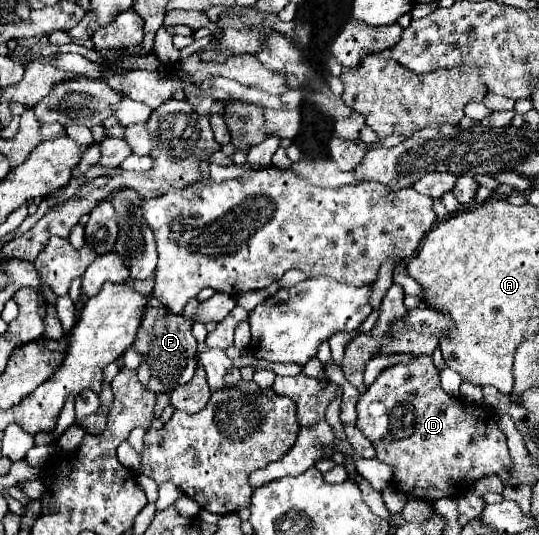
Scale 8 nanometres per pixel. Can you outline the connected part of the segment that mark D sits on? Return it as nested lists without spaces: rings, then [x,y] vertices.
[[[412,356],[410,362],[390,366],[374,380],[374,384],[360,396],[358,404],[358,430],[374,444],[376,458],[394,470],[394,488],[411,499],[422,499],[427,502],[445,497],[457,497],[466,492],[476,480],[486,476],[500,476],[508,486],[512,484],[514,460],[506,446],[506,436],[498,426],[496,416],[490,408],[478,404],[466,404],[460,398],[446,394],[440,386],[438,368],[430,356]]]

